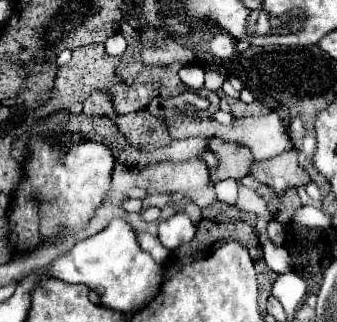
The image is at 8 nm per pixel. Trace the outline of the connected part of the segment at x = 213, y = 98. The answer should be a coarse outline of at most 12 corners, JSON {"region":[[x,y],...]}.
{"region":[[202,88],[201,95],[208,97],[210,106],[201,110],[201,117],[211,117],[219,110],[220,98],[215,92]]}

